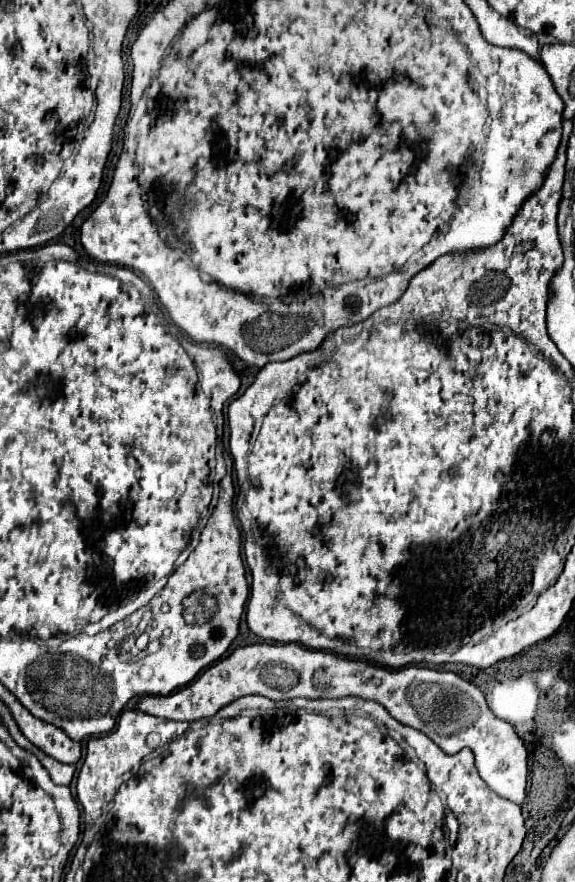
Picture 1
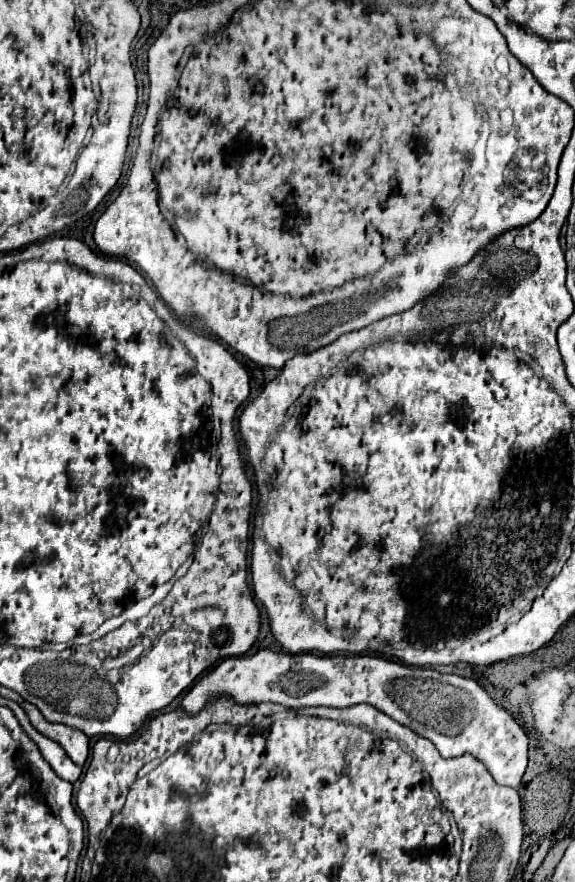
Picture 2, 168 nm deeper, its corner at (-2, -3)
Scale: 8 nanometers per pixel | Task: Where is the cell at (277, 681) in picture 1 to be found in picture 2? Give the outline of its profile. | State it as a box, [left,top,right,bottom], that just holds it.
[182,649,528,789]

